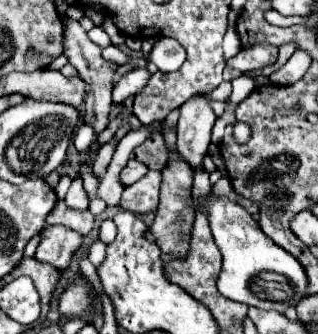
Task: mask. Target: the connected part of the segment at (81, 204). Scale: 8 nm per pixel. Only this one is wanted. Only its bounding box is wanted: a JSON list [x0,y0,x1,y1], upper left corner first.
[65,179,89,209]

